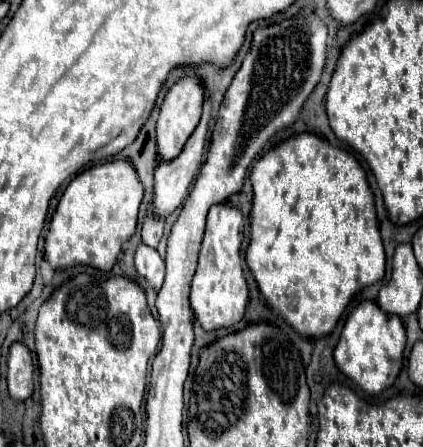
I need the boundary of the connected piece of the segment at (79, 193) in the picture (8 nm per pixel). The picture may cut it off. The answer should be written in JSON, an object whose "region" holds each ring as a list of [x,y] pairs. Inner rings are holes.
{"region":[[[108,160],[85,169],[59,198],[45,238],[45,258],[55,270],[89,264],[109,272],[121,246],[135,234],[141,200],[143,186],[129,160]]]}

